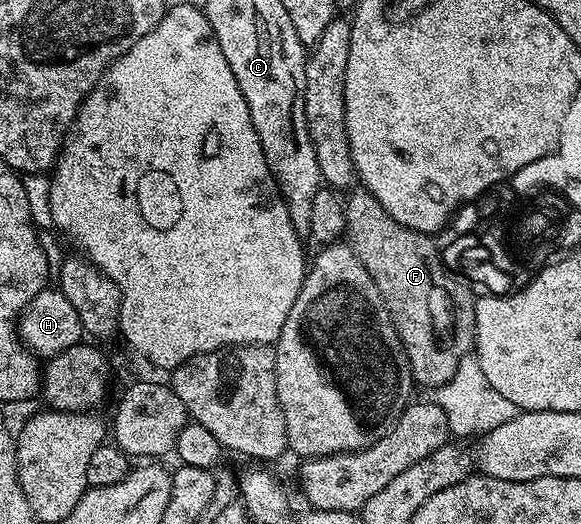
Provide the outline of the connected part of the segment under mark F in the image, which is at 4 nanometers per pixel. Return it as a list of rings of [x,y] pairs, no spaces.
[[[364,186],[354,187],[349,194],[343,200],[347,243],[359,262],[367,266],[367,274],[375,278],[379,294],[383,294],[383,302],[405,347],[414,381],[420,387],[422,384],[436,390],[451,379],[460,360],[474,351],[475,295],[464,279],[453,277],[454,273],[442,260],[439,244],[430,233],[416,232],[395,222],[383,210],[379,198]]]

